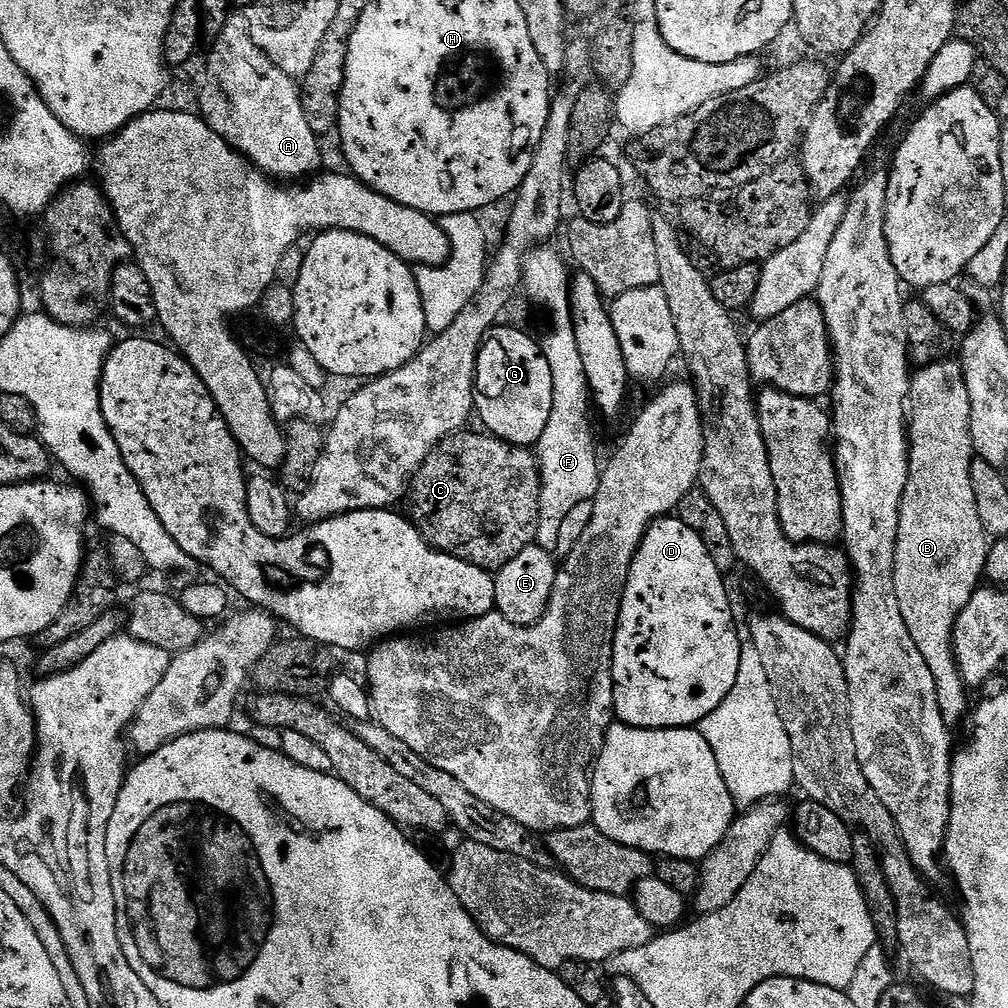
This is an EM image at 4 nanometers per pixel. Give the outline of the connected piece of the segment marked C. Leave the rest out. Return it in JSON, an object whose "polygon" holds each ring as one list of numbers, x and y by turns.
{"polygon":[[461,430,445,438,426,462,422,462,406,492,406,512,424,541,437,552,445,552,495,574,510,562,510,558,518,558,522,550,536,543,540,517,540,464,535,451,527,447,508,444,483,431,468,431]]}

